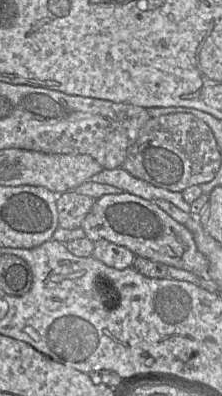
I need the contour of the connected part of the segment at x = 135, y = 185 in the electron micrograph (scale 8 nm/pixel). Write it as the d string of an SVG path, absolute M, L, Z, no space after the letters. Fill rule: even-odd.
M122 168L103 169L89 178L90 181L108 184L123 192L137 195L146 200L165 199L185 213L190 213L190 204L182 197L181 192L169 191L156 187L144 180L138 179Z

